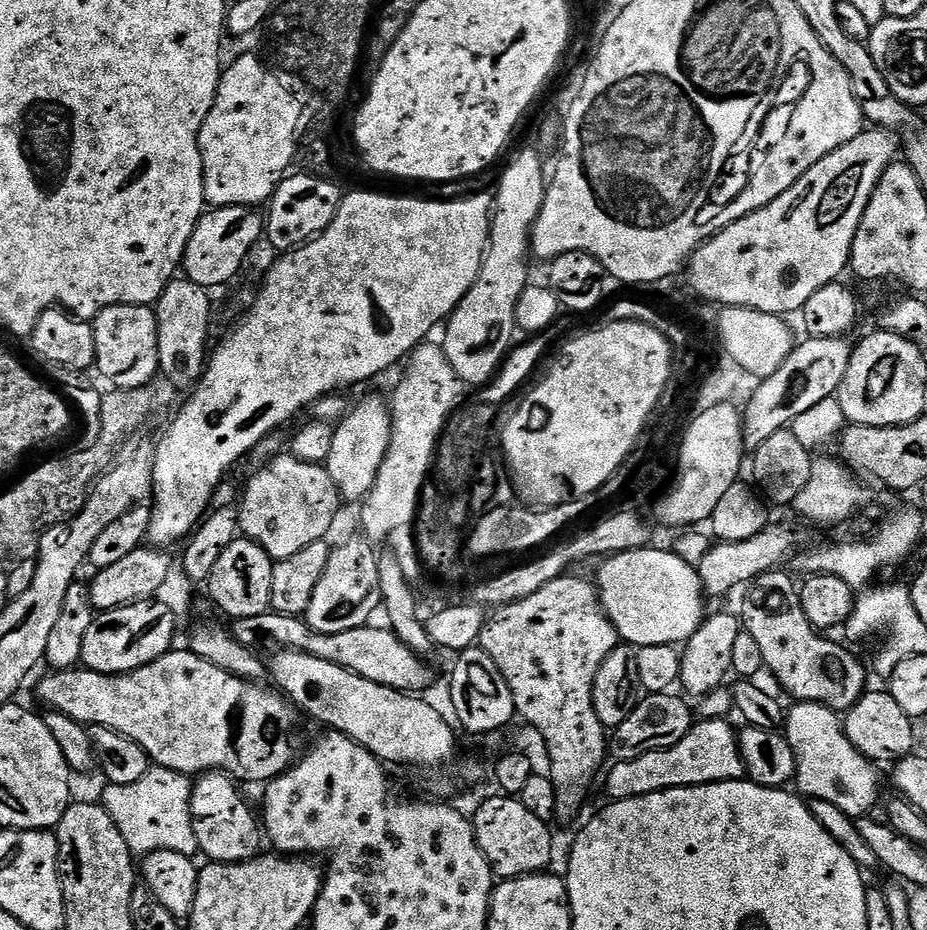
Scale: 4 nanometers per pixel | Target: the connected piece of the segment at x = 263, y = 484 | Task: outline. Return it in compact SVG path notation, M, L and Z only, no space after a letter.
M291 454L272 457L252 476L244 501L238 504L240 531L260 544L273 561L285 560L298 550L325 539L340 512L342 497L334 486L327 467L307 464Z

